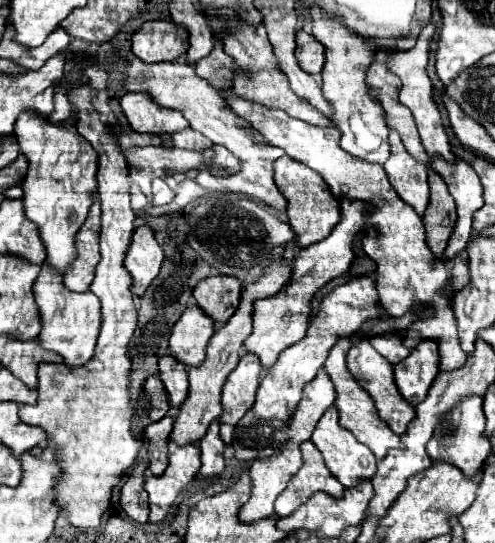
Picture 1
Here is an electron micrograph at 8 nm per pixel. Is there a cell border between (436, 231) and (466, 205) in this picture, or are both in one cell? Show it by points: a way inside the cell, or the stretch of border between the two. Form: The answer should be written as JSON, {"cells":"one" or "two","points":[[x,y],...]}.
{"cells":"two","points":[[432,165],[434,170],[447,184],[449,193],[455,200],[457,214],[455,228],[451,233],[447,247],[445,247],[441,261]]}

